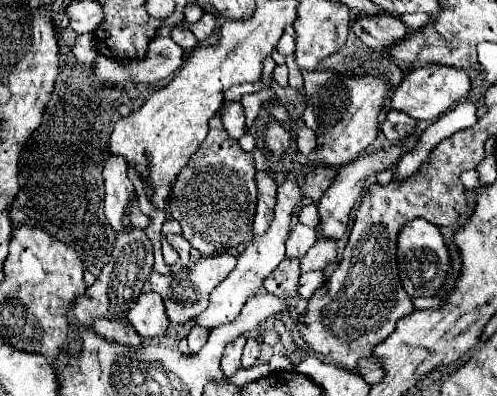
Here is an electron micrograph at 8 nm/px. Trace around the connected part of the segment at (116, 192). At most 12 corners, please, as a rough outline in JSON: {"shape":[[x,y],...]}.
{"shape":[[105,157],[105,217],[123,233],[147,229],[123,157]]}

